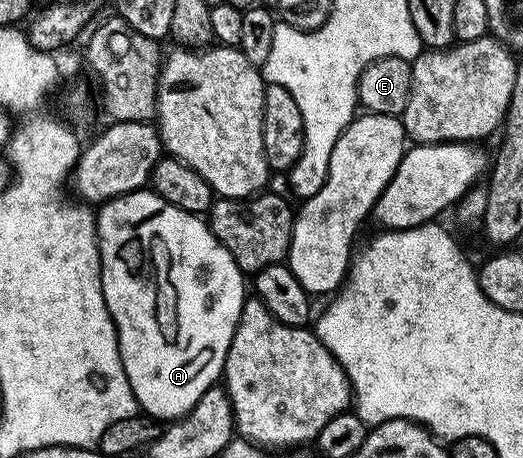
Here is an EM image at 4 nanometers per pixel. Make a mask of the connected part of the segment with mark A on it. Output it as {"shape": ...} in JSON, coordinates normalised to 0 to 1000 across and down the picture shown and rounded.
{"shape":[[[283,408],[258,413],[254,421],[222,430],[216,439],[197,441],[184,465],[184,520],[191,533],[195,644],[203,653],[203,670],[210,679],[214,701],[222,710],[222,738],[229,760],[233,801],[241,810],[241,828],[249,828],[249,845],[260,865],[262,886],[281,908],[308,924],[327,924],[354,910],[371,889],[371,880],[379,880],[379,871],[386,871],[390,856],[423,830],[428,812],[428,786],[436,773],[440,749],[447,740],[451,707],[470,655],[470,638],[467,640],[468,598],[459,594],[455,574],[447,574],[440,548],[432,548],[432,539],[424,539],[424,531],[417,531],[417,522],[398,498],[396,480],[388,472],[358,465],[317,443],[317,434],[310,434]]]}

